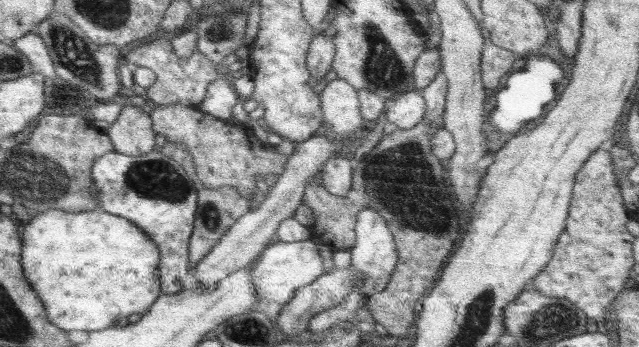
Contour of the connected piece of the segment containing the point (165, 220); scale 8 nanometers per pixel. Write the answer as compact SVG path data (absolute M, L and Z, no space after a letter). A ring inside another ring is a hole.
M156 149L139 156L127 156L114 150L95 159L91 176L93 193L100 203L98 208L130 220L146 232L159 249L161 294L174 295L183 291L190 278L188 248L197 209L196 186L185 169Z

